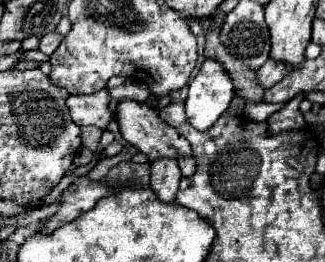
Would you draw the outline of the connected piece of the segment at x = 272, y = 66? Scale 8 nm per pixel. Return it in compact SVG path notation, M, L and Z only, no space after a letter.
M268 59L268 61L262 65L262 69L258 69L258 77L260 77L264 89L272 87L274 83L278 83L278 81L280 81L282 77L286 77L288 73L290 73L290 67L286 67L286 65L280 63L280 61L272 61L272 59Z

